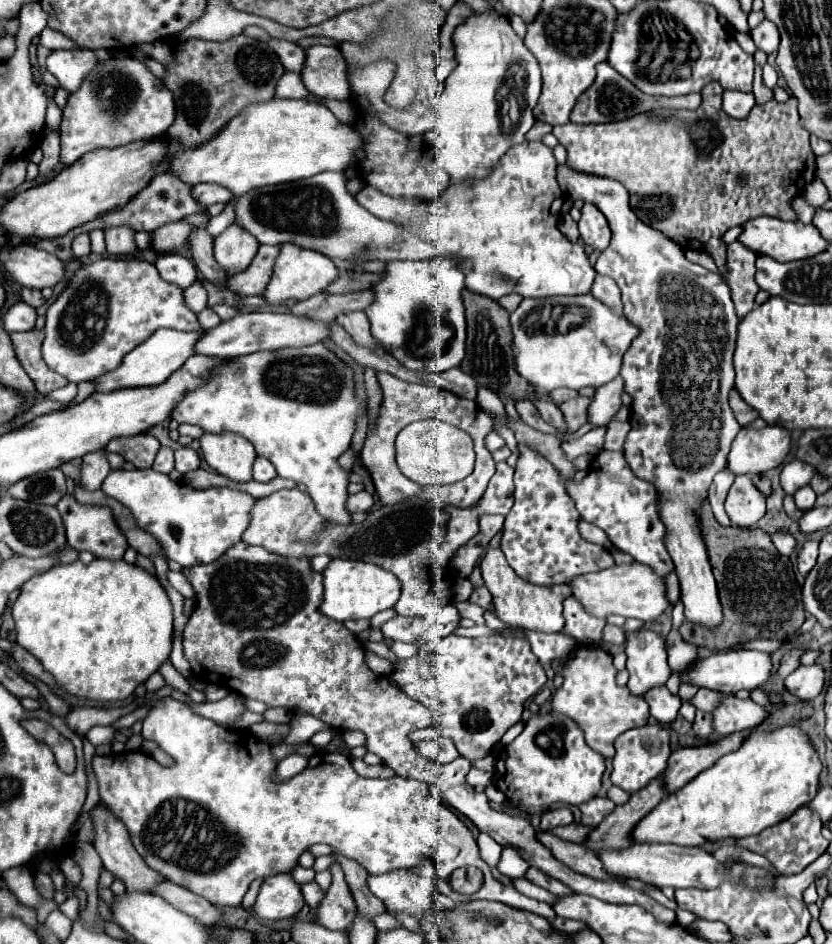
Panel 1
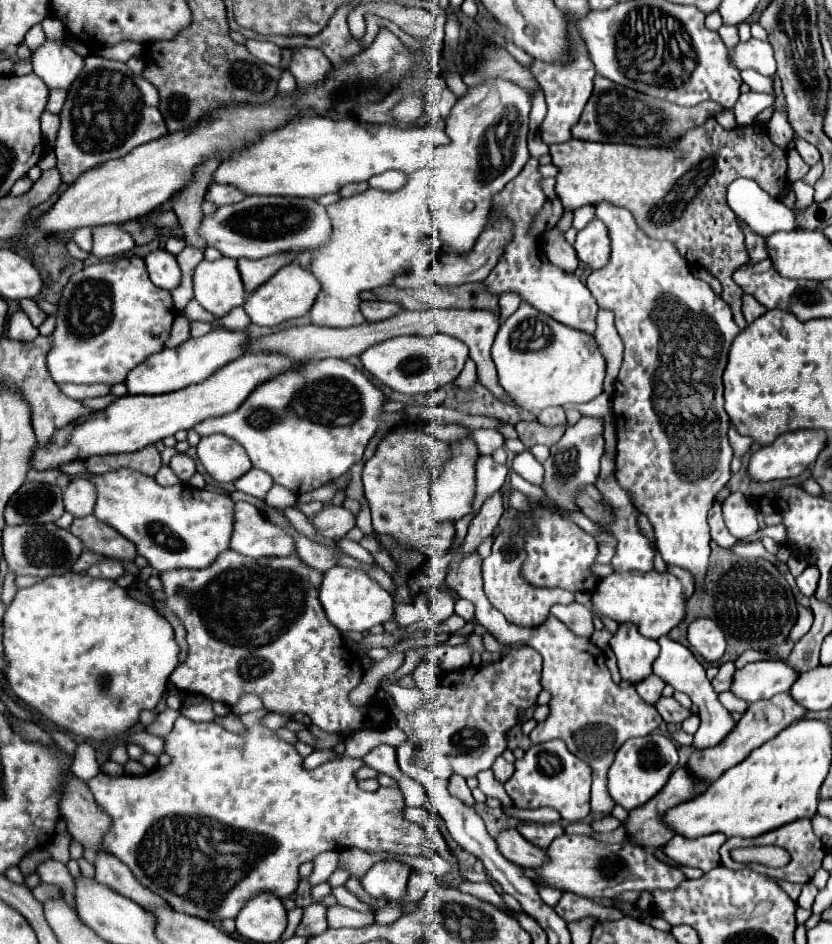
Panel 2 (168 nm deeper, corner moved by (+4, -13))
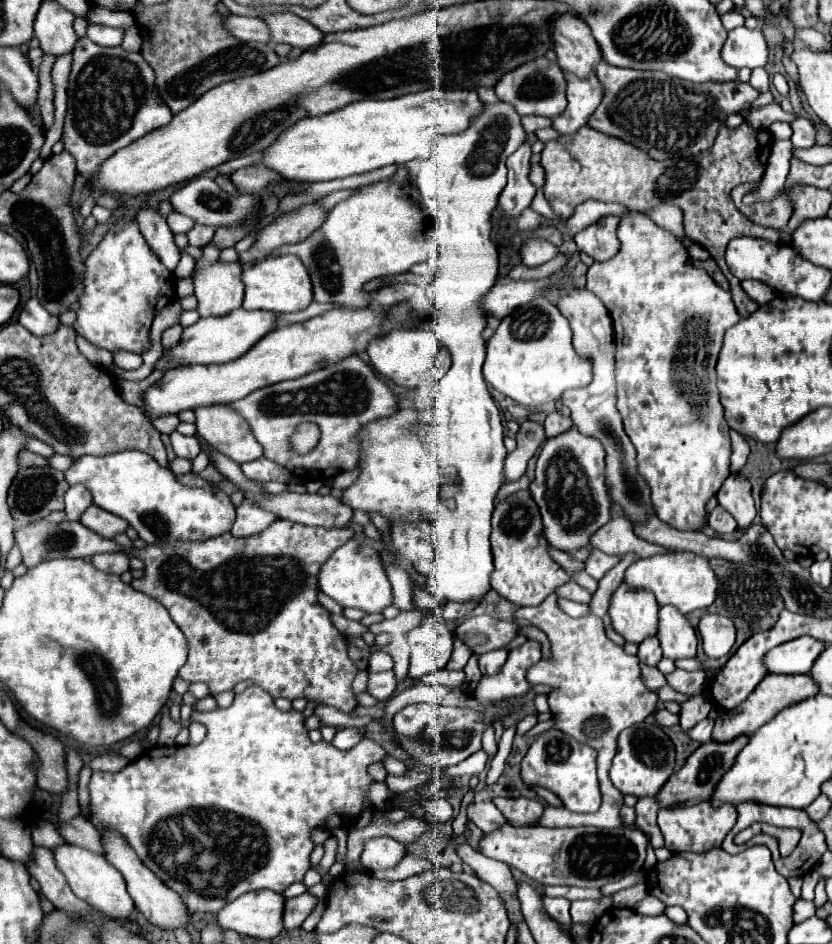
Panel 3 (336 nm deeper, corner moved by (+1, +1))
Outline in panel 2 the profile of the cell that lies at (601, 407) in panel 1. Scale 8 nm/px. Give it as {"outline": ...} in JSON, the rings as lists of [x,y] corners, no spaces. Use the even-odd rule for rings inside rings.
{"outline":[[[581,416],[581,420],[569,426],[563,438],[555,446],[551,446],[551,456],[543,462],[545,468],[543,490],[559,508],[577,510],[577,506],[571,502],[571,496],[579,486],[595,482],[595,478],[599,476],[599,458],[603,454],[603,448],[605,448],[603,418],[593,418],[593,416]]]}

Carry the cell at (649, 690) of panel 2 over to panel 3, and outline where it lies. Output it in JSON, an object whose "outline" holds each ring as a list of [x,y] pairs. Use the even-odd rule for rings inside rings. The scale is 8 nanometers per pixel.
{"outline":[[[656,636],[646,638],[646,640],[640,644],[638,658],[640,658],[640,662],[650,664],[650,666],[656,666],[656,664],[660,662],[660,658],[662,658],[662,648],[660,648],[660,642],[658,642]]]}

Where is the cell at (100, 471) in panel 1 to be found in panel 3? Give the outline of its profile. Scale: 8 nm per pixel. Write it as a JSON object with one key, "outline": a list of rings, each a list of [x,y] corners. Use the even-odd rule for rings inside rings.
{"outline":[[[80,484],[70,486],[66,492],[66,520],[68,522],[80,520],[80,516],[90,504],[92,504],[92,496],[90,492],[86,492],[86,488],[82,488]]]}

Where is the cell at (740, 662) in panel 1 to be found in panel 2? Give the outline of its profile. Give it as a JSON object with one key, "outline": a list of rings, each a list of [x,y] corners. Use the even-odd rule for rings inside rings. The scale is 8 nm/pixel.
{"outline":[[[759,660],[735,670],[729,692],[751,704],[763,698],[773,698],[775,694],[781,692],[789,692],[797,676],[799,674],[781,660],[779,662]]]}

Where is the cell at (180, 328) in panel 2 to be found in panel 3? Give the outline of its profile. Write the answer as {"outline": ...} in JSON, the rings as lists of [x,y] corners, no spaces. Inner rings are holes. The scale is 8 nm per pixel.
{"outline":[[[180,324],[166,328],[166,330],[162,332],[162,346],[164,346],[164,348],[176,346],[178,340],[180,340],[180,336],[182,336],[182,326],[180,326]]]}

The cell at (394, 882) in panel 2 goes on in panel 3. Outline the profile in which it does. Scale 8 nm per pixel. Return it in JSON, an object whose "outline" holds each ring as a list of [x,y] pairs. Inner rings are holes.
{"outline":[[[378,836],[378,838],[370,838],[364,840],[364,850],[362,850],[362,866],[370,872],[378,870],[378,868],[392,868],[396,866],[406,854],[404,844],[396,842],[390,836]]]}

